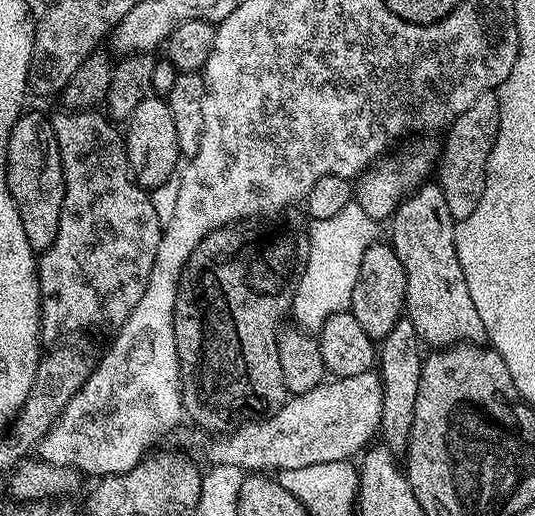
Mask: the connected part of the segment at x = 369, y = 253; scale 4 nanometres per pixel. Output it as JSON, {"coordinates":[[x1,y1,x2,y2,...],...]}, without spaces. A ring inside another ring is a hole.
{"coordinates":[[379,242,368,246,364,250,364,258,360,262,360,274,356,274,356,290,352,290,350,307,348,311,354,315,356,322,360,322,360,327,364,334,368,334,370,339,380,342,396,326,398,320,403,319,406,306,406,275,404,274,404,262,396,258,394,245,389,242]]}

